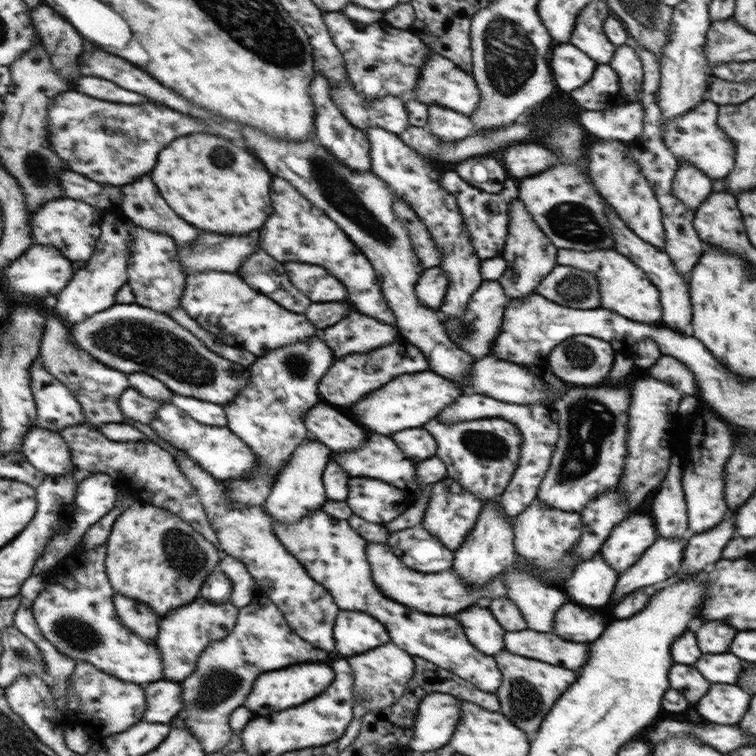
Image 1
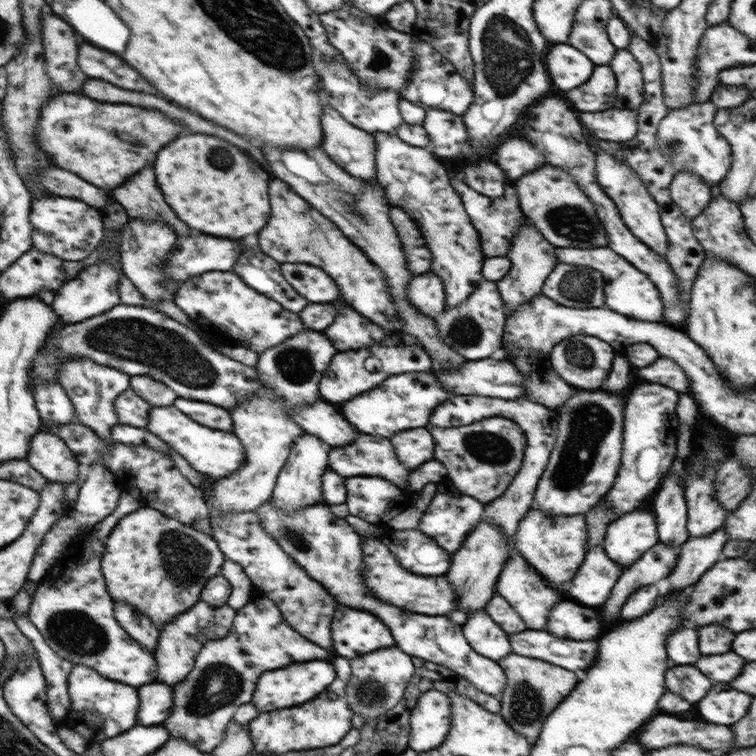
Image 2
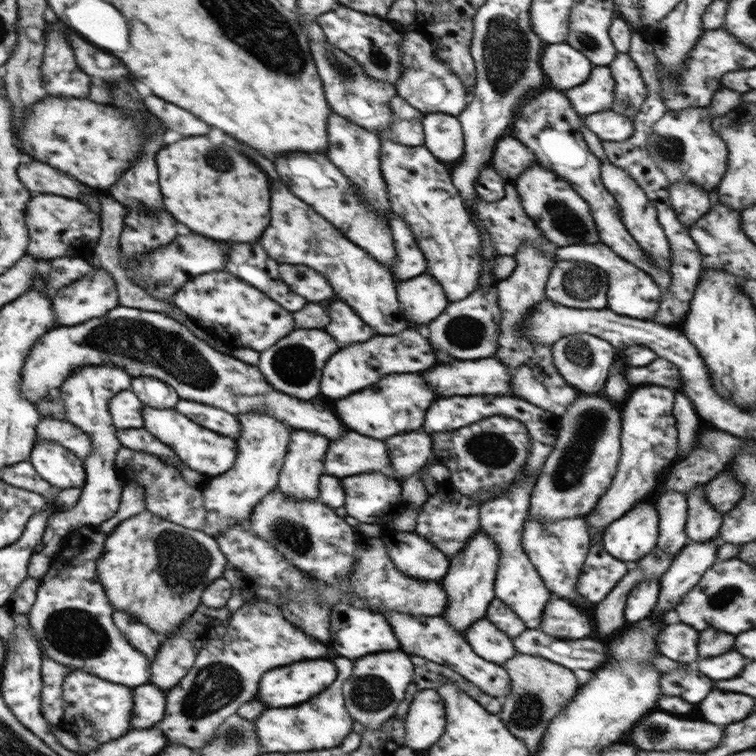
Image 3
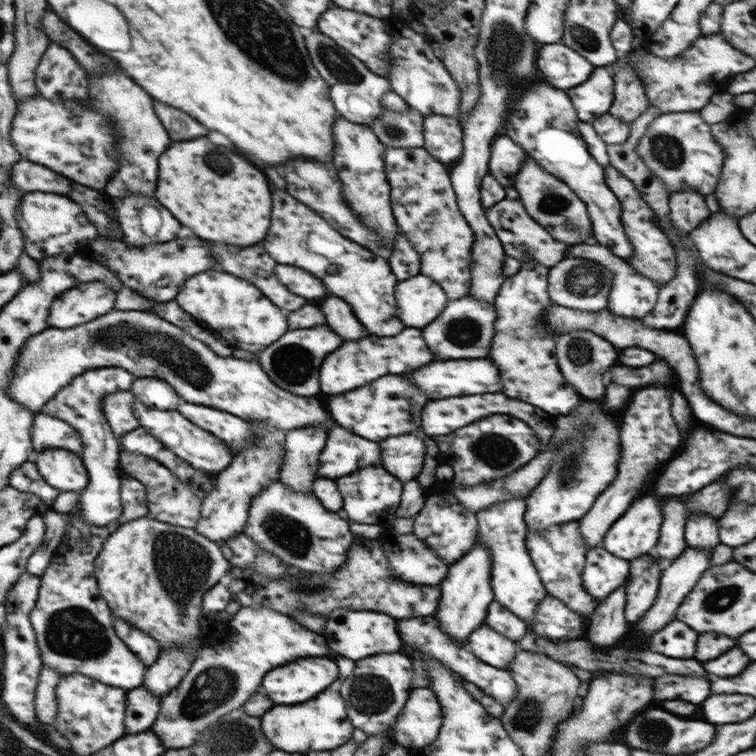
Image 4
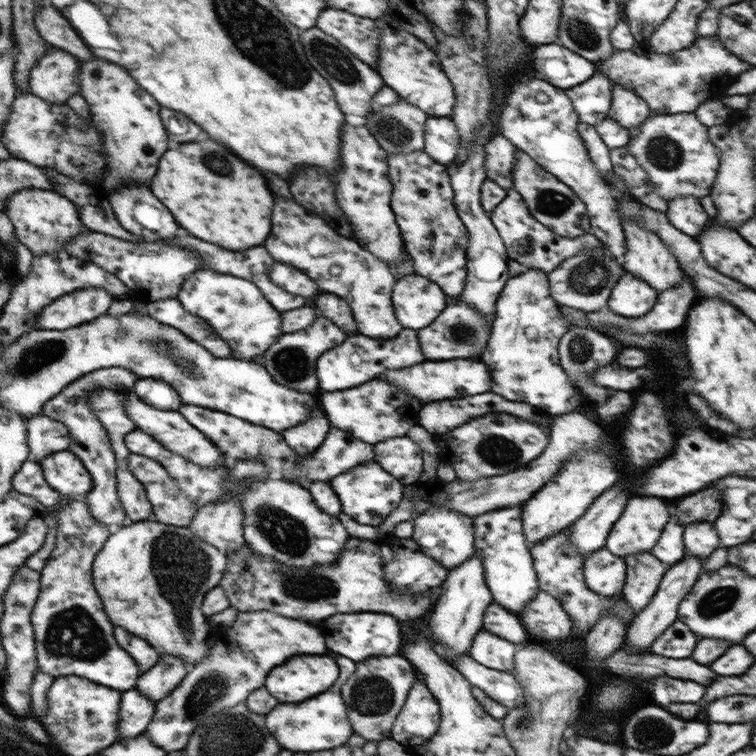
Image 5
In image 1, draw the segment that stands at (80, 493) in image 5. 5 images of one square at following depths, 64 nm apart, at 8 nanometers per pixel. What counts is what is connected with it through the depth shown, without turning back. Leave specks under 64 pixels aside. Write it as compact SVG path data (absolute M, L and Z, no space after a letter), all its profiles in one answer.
M38 424L26 432L21 453L32 466L46 475L66 475L77 468L64 437Z

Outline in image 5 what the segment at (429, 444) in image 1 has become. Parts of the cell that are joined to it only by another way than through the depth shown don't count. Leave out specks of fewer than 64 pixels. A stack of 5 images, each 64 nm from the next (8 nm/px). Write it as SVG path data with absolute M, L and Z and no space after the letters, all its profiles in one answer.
M408 436L376 444L376 462L404 484L417 483L422 474L422 448Z

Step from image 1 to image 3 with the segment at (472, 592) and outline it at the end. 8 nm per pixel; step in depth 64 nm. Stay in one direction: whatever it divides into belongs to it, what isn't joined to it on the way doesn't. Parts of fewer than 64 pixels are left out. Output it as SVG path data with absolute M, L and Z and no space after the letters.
M359 536L356 544L356 566L350 572L350 584L352 590L350 594L354 596L362 596L362 600L366 600L370 606L376 608L390 608L396 612L406 612L406 614L420 614L420 616L440 616L446 610L446 602L448 595L444 591L442 582L424 582L424 580L416 580L410 576L404 576L404 572L400 572L394 562L388 556L388 549L383 542L383 537L365 537Z

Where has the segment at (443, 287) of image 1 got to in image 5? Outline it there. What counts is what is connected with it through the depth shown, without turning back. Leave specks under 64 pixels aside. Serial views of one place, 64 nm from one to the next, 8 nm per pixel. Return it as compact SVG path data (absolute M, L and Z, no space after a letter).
M414 273L397 279L391 299L402 328L419 331L438 318L447 307L446 298L433 280Z

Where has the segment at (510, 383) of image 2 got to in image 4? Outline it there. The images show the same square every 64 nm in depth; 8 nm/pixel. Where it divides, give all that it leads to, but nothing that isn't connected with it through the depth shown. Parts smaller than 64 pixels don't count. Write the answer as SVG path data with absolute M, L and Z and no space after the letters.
M437 359L426 368L418 368L410 376L430 398L450 398L450 396L470 396L470 394L486 394L486 392L502 392L500 370L488 359Z

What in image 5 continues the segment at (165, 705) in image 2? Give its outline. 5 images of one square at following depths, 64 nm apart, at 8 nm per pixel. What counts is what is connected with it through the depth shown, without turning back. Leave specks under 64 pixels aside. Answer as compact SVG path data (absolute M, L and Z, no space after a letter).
M135 688L122 693L120 736L134 738L143 735L156 713L157 704Z

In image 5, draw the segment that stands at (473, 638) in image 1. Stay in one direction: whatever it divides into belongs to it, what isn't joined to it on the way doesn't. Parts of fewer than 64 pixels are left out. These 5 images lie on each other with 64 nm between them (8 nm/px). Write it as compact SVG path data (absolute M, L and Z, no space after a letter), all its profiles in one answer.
M484 629L472 639L468 655L488 668L510 673L513 672L514 652L516 644Z

